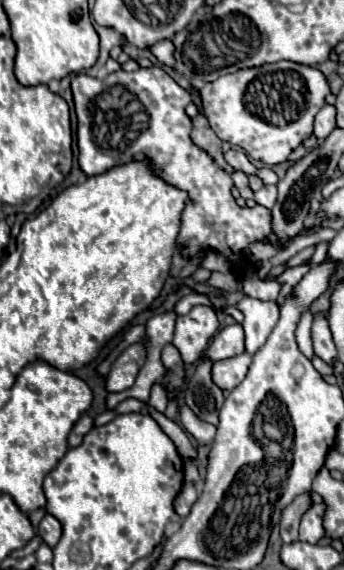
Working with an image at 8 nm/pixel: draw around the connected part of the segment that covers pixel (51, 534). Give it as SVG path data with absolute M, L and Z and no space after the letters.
M46 514L46 516L42 518L40 526L38 526L38 534L42 536L42 540L44 540L50 548L54 548L54 546L58 544L60 536L62 536L62 526L60 526L60 522L58 522L54 516Z

